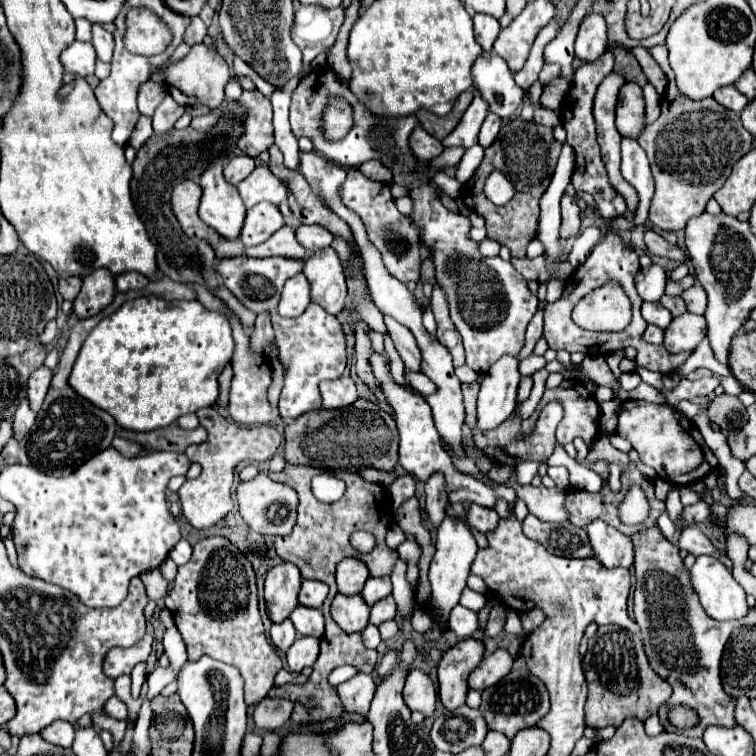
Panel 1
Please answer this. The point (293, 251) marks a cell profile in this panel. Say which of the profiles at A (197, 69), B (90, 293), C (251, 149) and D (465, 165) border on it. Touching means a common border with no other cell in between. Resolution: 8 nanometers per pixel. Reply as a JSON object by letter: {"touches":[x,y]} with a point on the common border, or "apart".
{"A":"apart","B":"apart","C":"apart","D":"apart"}

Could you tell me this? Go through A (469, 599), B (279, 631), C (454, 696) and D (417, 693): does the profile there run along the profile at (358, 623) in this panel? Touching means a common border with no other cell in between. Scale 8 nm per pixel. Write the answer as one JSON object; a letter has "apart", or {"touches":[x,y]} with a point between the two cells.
{"A":"apart","B":"apart","C":"apart","D":"apart"}

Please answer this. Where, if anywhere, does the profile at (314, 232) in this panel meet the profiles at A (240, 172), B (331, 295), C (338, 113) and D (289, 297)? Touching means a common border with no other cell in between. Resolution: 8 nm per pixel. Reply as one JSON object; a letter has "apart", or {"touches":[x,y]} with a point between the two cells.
{"A":"apart","B":{"touches":[318,249]},"C":"apart","D":"apart"}

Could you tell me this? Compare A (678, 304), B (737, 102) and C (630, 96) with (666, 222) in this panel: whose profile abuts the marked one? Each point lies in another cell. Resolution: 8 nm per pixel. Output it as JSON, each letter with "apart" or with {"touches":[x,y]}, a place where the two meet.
{"A":"apart","B":{"touches":[723,106]},"C":{"touches":[641,131]}}

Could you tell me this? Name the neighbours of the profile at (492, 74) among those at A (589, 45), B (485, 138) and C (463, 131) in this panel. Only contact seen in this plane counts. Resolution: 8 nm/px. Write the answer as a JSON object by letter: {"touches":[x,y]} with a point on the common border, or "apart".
{"A":"apart","B":{"touches":[496,114]},"C":{"touches":[482,97]}}

